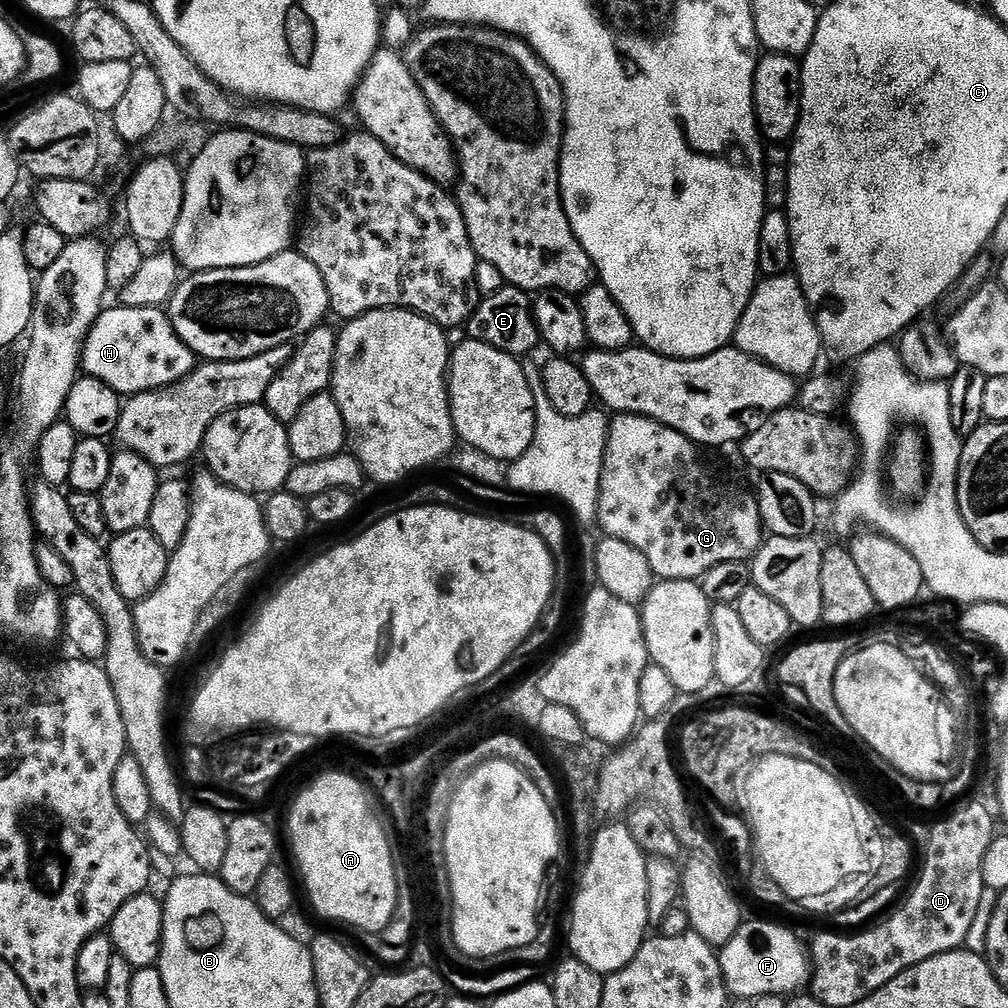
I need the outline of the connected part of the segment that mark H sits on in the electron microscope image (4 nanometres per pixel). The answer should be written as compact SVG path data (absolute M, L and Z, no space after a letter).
M105 307L84 339L83 371L101 380L124 398L137 396L140 392L159 392L161 388L171 388L189 379L198 368L198 358L181 342L180 335L174 330L167 311L158 308Z

